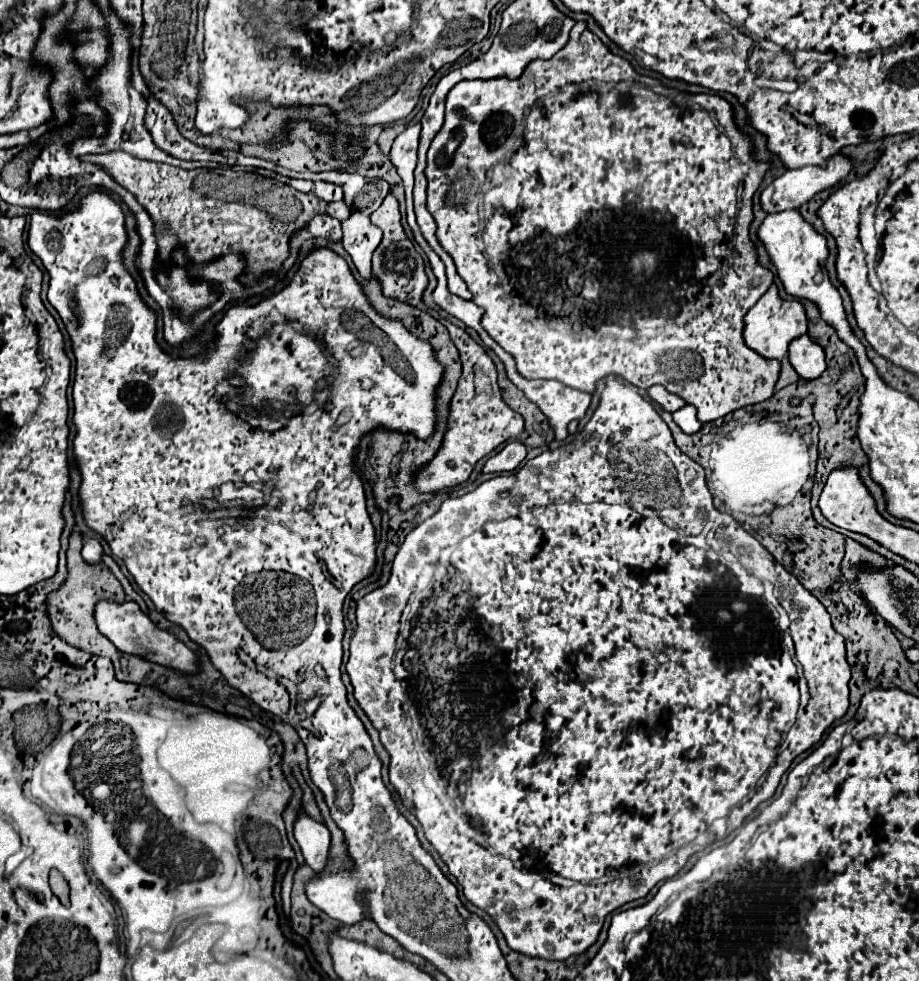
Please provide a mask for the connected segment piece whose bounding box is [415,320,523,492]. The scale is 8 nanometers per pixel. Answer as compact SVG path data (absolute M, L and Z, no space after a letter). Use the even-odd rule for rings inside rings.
M447 320L447 330L459 350L463 374L461 374L459 388L451 402L449 430L445 434L443 446L441 446L439 454L433 458L433 464L427 464L425 470L421 470L415 476L415 484L417 484L419 492L435 492L439 488L465 482L469 478L469 474L473 472L473 466L477 464L477 460L481 460L483 456L493 452L505 440L515 438L523 432L521 414L513 412L501 398L501 390L497 384L497 370L495 370L493 360L485 352L485 348L479 346L465 330L453 326L449 320Z

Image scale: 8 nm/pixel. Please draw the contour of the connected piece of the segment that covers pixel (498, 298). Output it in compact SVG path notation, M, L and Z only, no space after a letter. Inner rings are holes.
M577 22L573 26L573 38L557 52L557 56L549 60L535 60L525 68L521 80L471 80L461 82L453 92L447 96L445 108L445 124L441 132L431 142L427 154L427 168L429 168L429 188L427 188L427 208L437 218L437 236L441 246L453 256L459 276L467 282L469 290L473 292L473 302L485 308L483 326L487 334L509 354L513 354L517 362L517 370L521 376L533 378L549 378L559 380L571 388L579 388L585 392L595 390L595 382L609 374L621 376L629 384L637 388L651 388L653 384L665 386L669 392L685 398L699 410L701 422L713 422L723 418L725 414L739 410L743 406L759 404L769 400L775 392L775 384L779 380L779 368L769 368L773 360L765 360L757 356L751 348L747 348L741 332L743 332L743 316L749 308L761 298L769 286L773 284L773 274L767 268L757 264L757 254L753 242L749 238L749 224L753 220L751 200L753 192L759 188L761 178L769 164L759 164L751 158L751 140L743 136L735 122L733 122L733 108L727 100L715 94L685 94L679 90L669 90L661 86L659 80L641 76L633 70L629 62L621 56L609 52L609 48L587 30L585 22ZM585 82L599 82L605 88L599 92L583 92L581 84ZM505 142L523 142L517 146L517 152L509 156L507 162L499 162L491 168L489 184L491 190L483 196L477 190L467 190L467 184L481 184L481 150L497 150L497 146L505 146ZM559 240L571 240L571 248L559 250ZM649 248L659 254L661 258L661 278L657 278L651 286L637 286L637 300L635 300L635 282L631 278L627 260L631 258L633 250ZM719 284L719 302L711 302L711 288Z

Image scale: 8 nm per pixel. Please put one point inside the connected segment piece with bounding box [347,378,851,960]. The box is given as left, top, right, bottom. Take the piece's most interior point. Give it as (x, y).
(573, 692)

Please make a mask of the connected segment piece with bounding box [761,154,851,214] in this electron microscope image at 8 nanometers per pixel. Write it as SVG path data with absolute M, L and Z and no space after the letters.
M843 154L833 156L833 160L829 160L829 164L825 164L825 166L805 166L805 168L797 168L797 170L787 170L783 176L779 176L777 180L773 180L761 192L761 208L767 214L799 208L801 204L809 202L817 192L821 192L825 188L831 188L837 182L841 182L849 172L851 172L851 160L845 158Z

